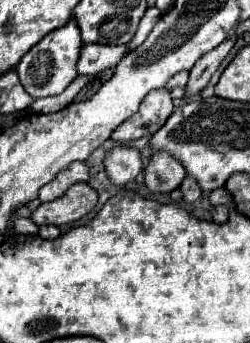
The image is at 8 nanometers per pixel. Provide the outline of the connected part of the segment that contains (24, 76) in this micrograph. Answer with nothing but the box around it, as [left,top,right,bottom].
[17,18,83,98]

